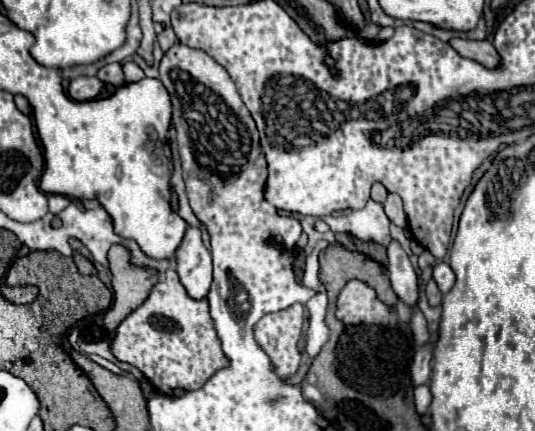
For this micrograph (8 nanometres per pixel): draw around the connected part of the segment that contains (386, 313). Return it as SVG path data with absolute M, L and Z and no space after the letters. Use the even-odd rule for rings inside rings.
M352 280L344 286L344 290L338 296L336 316L346 324L374 324L386 328L394 322L406 324L410 320L410 308L398 302L396 314L392 314L388 306L376 298L376 292L370 290L370 286Z

